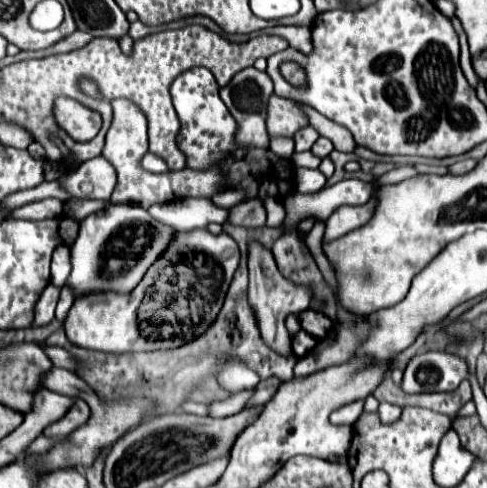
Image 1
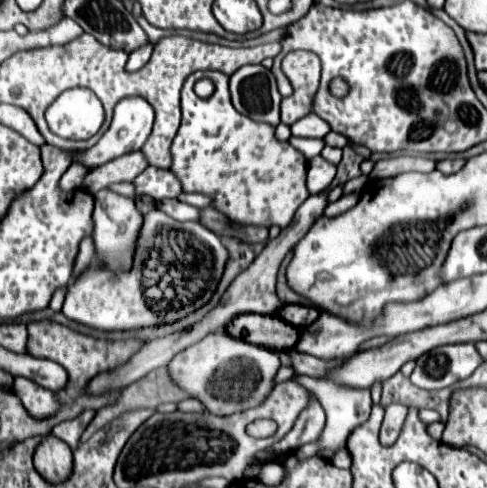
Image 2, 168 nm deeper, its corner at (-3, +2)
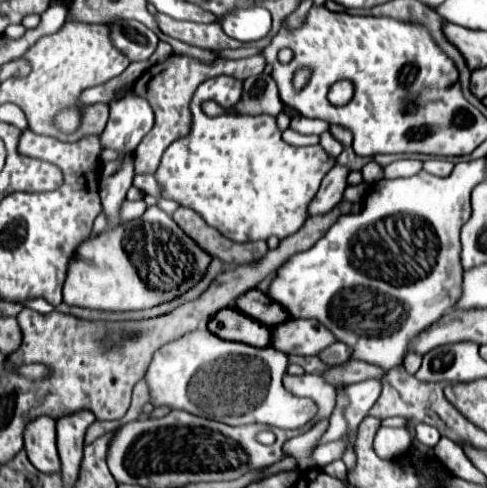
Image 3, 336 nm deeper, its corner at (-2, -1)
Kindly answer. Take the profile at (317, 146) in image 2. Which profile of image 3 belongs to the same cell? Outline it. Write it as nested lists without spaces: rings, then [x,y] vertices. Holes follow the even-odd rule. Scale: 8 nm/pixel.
[[[287,128],[287,130],[283,132],[283,140],[285,140],[287,144],[291,144],[291,146],[315,146],[315,144],[319,144],[319,136],[313,136],[313,134],[303,136],[303,134],[293,132],[291,128]]]

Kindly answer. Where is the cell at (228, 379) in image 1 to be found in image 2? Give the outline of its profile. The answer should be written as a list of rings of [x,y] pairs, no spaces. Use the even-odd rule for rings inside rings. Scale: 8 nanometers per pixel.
[[[224,333],[206,335],[202,341],[174,355],[168,363],[170,379],[218,417],[228,417],[244,409],[258,407],[272,393],[278,369],[280,359],[276,351],[262,345],[250,345],[248,341],[234,339]]]

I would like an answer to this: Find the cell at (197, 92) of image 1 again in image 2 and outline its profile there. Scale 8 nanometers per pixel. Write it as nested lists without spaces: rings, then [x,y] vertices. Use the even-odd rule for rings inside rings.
[[[196,71],[196,73],[192,73],[192,75],[186,79],[186,83],[184,83],[184,87],[182,87],[182,125],[180,125],[180,129],[178,129],[178,133],[176,133],[176,137],[174,137],[174,141],[172,141],[172,147],[170,147],[170,153],[172,153],[170,171],[180,179],[182,191],[186,191],[186,193],[202,193],[202,195],[210,197],[214,209],[220,211],[220,213],[224,213],[230,221],[234,221],[234,223],[238,223],[238,225],[256,225],[256,227],[272,227],[272,225],[278,225],[280,229],[284,229],[284,227],[290,225],[290,221],[292,221],[296,209],[298,209],[298,207],[308,199],[308,195],[310,195],[308,189],[306,189],[306,169],[308,169],[308,161],[306,161],[306,157],[304,157],[300,151],[296,151],[290,143],[278,141],[276,135],[274,135],[274,127],[272,127],[272,125],[258,123],[258,121],[254,121],[254,119],[250,119],[250,117],[246,117],[246,115],[240,115],[240,113],[232,107],[232,103],[230,103],[230,91],[228,91],[228,79],[230,79],[230,77],[228,77],[228,75],[222,75],[220,71]],[[198,79],[210,79],[210,81],[214,83],[216,89],[214,89],[214,95],[212,95],[210,99],[200,99],[200,97],[194,93],[194,83],[196,83]]]

